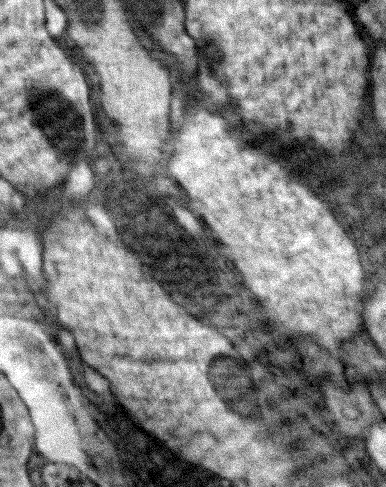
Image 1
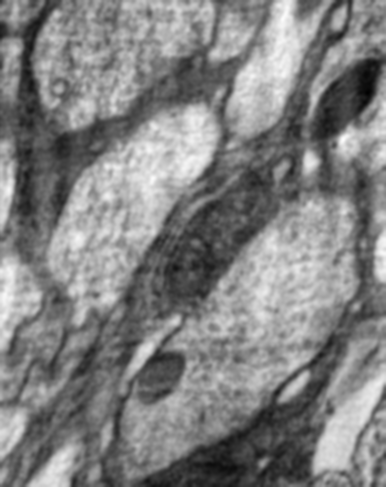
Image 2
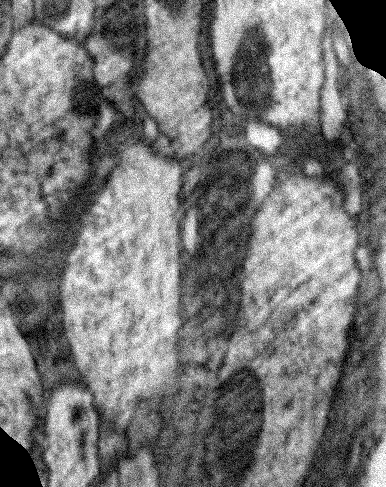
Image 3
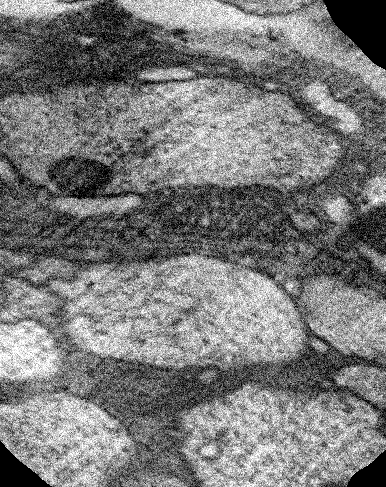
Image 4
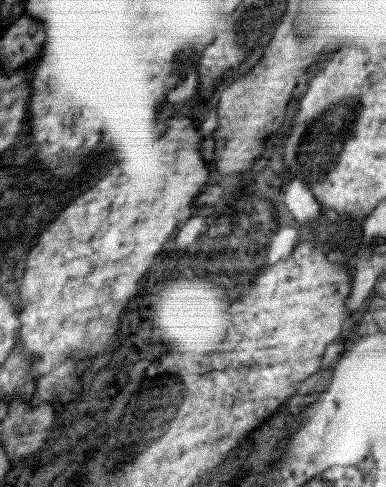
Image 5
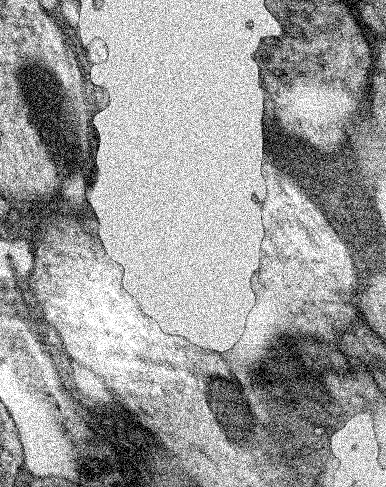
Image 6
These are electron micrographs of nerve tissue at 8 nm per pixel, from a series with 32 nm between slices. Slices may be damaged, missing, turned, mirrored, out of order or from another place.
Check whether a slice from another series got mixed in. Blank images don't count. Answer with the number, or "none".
none

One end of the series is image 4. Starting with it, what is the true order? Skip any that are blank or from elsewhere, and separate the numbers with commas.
4, 2, 6, 1, 5, 3

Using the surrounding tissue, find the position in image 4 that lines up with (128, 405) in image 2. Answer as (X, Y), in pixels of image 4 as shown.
(36, 177)

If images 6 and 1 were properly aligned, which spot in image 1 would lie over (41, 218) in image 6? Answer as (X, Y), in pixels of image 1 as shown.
(45, 202)

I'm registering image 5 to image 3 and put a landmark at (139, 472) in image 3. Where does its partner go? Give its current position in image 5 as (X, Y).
(29, 427)

